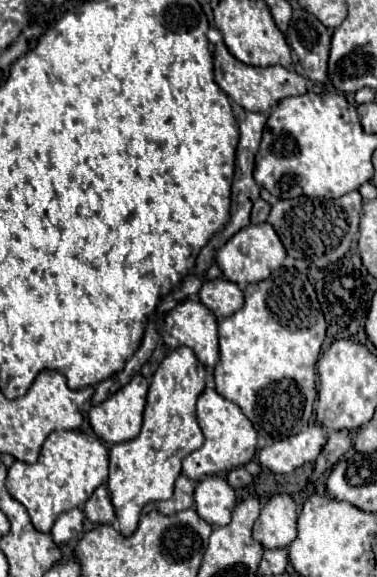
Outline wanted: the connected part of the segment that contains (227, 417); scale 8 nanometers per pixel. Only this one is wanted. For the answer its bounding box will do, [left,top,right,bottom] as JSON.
[183,389,257,481]

